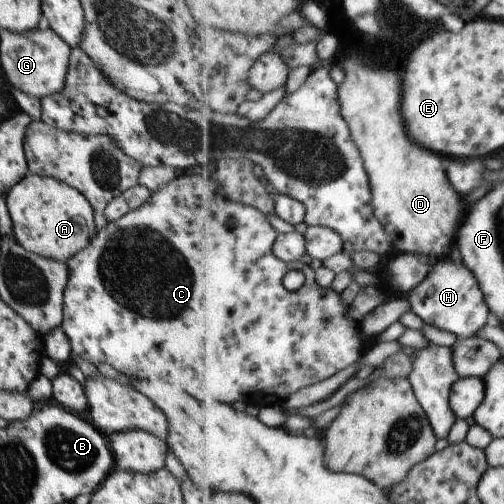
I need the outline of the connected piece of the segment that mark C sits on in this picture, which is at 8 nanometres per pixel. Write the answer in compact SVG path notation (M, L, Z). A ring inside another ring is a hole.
M198 170L181 173L172 182L153 192L142 206L131 210L117 221L108 222L104 229L97 231L84 250L67 260L69 279L63 292L61 327L70 339L71 361L75 362L75 356L82 356L96 368L99 362L107 362L130 380L136 377L148 380L152 386L162 382L170 388L184 388L188 394L203 401L214 399L230 404L244 402L244 406L258 404L259 407L282 405L302 388L328 380L336 376L340 370L354 366L354 362L362 358L360 320L350 316L349 306L341 293L333 286L325 288L317 281L317 270L312 266L302 261L288 262L278 258L275 246L279 236L265 212L258 207L228 198L226 187L216 181L212 174L205 177ZM290 270L301 270L306 276L304 286L297 291L290 291L284 286L284 278Z

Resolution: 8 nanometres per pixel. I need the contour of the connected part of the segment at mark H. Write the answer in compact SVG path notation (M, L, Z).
M452 258L442 260L433 268L434 272L422 286L418 285L410 294L411 308L425 322L460 337L476 337L477 332L493 321L493 310L486 298L479 278L464 264Z

